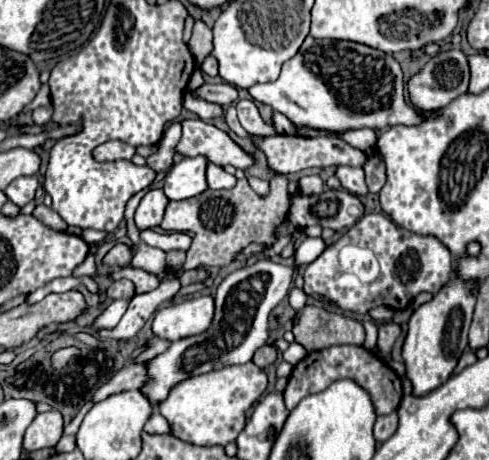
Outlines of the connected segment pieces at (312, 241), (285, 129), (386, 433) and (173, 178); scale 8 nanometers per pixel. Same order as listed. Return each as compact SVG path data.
M305 238L299 246L297 246L297 252L295 252L295 264L301 266L301 264L309 264L313 262L321 252L325 250L325 242L323 238Z
M273 112L273 122L275 122L275 130L279 132L279 134L289 134L289 136L297 136L299 132L297 132L297 126L289 120L289 118L285 118L283 114L279 114L279 112Z
M387 414L387 416L379 416L373 428L373 436L377 440L377 444L383 444L385 440L389 440L389 436L393 436L393 432L397 430L397 414Z
M185 156L167 172L163 184L165 196L169 200L185 200L205 192L207 190L205 168L207 168L205 156L193 156L193 158Z

